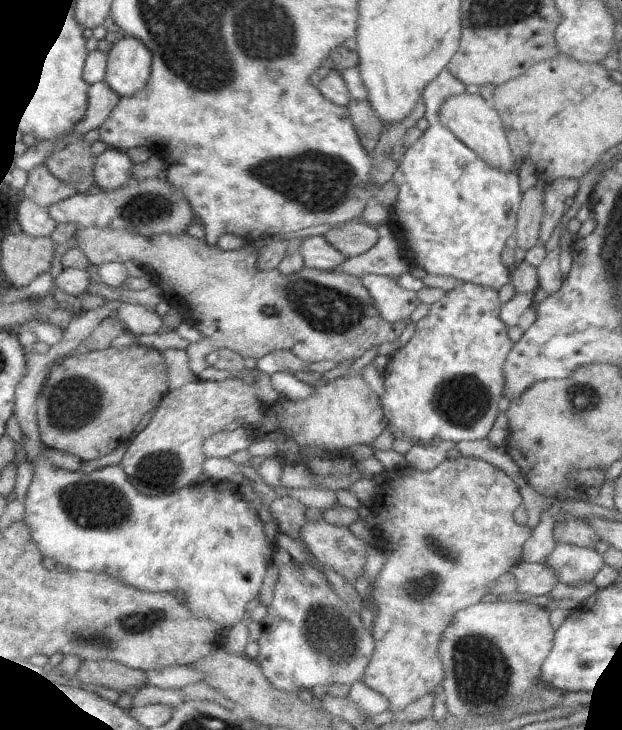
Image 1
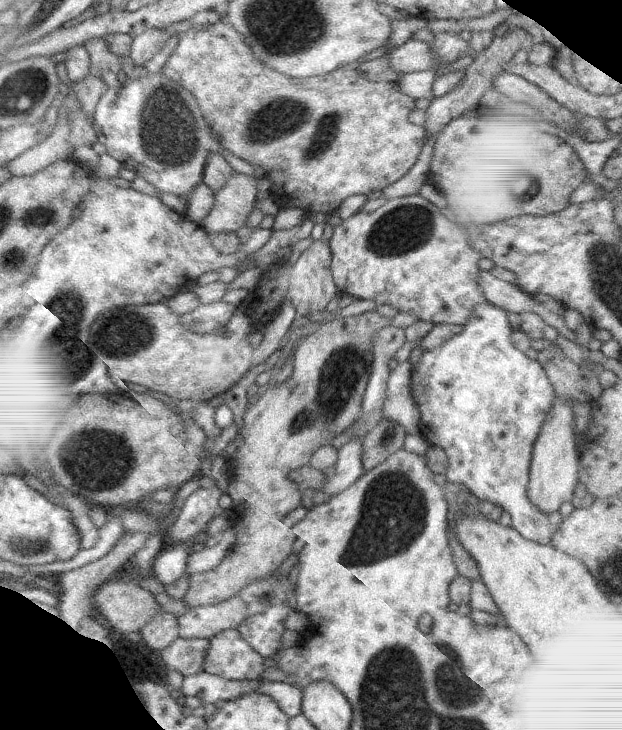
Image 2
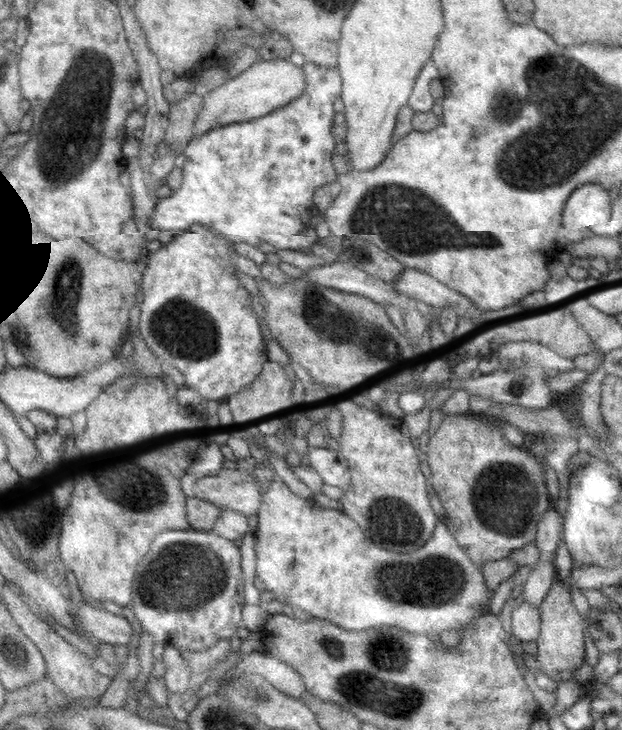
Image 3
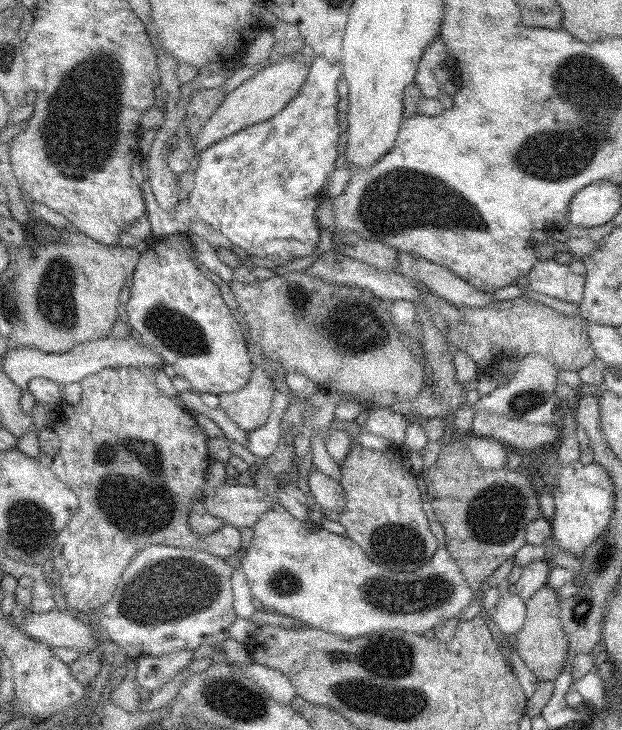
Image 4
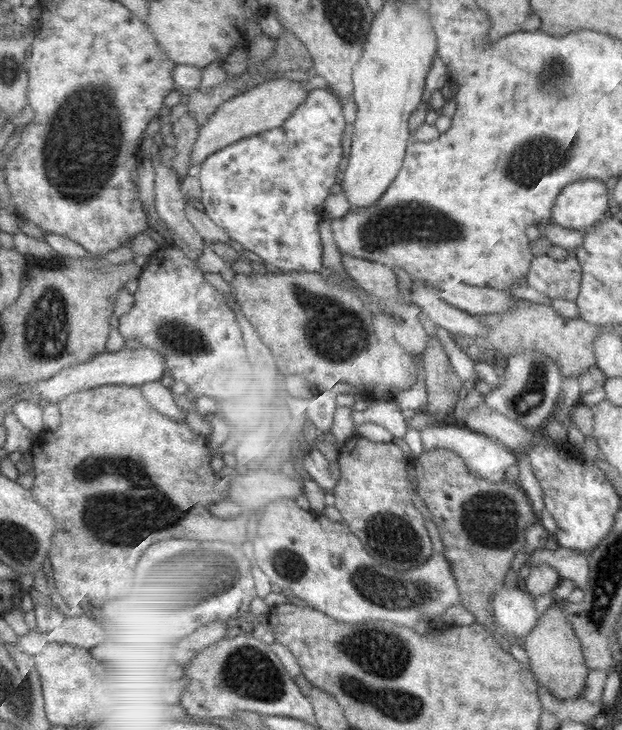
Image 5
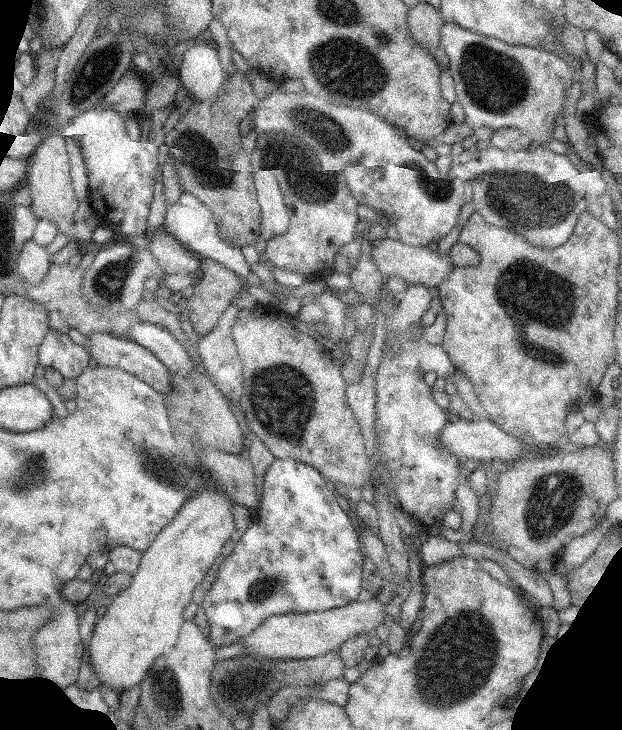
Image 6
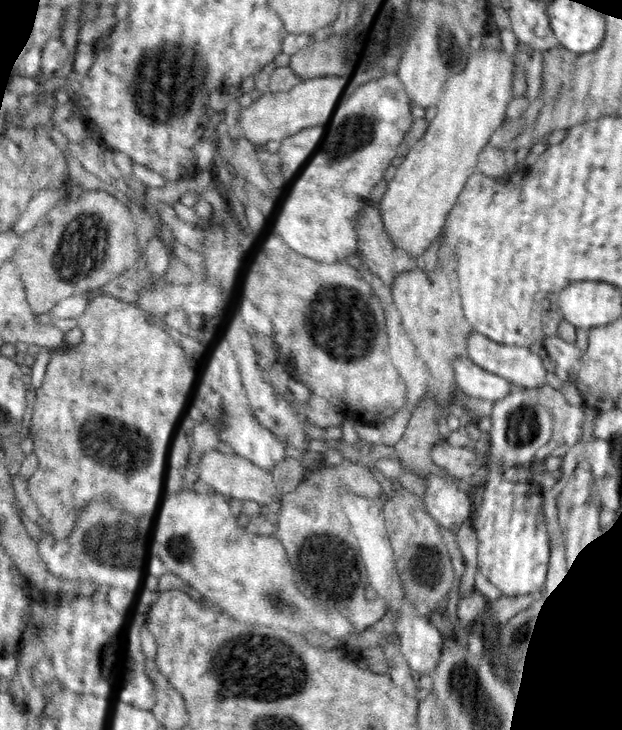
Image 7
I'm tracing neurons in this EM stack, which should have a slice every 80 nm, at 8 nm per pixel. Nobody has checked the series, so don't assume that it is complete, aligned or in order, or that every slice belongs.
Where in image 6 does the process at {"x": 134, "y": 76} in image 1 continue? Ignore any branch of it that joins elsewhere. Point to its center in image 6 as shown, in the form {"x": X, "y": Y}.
{"x": 21, "y": 409}

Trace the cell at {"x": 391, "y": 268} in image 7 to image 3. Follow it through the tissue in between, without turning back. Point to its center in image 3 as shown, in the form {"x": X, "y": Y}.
{"x": 525, "y": 123}

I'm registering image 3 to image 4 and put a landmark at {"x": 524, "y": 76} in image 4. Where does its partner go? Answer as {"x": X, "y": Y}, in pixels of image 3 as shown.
{"x": 504, "y": 79}

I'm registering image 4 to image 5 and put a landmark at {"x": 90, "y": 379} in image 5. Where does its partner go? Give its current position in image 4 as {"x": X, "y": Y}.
{"x": 105, "y": 360}

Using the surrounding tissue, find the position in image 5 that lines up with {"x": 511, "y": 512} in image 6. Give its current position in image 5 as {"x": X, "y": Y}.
{"x": 83, "y": 310}

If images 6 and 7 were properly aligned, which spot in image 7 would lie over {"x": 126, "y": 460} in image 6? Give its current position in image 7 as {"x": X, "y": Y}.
{"x": 495, "y": 256}

